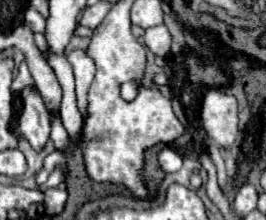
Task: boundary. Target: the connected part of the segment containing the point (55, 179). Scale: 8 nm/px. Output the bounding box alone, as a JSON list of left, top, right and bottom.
[40,166,66,190]

